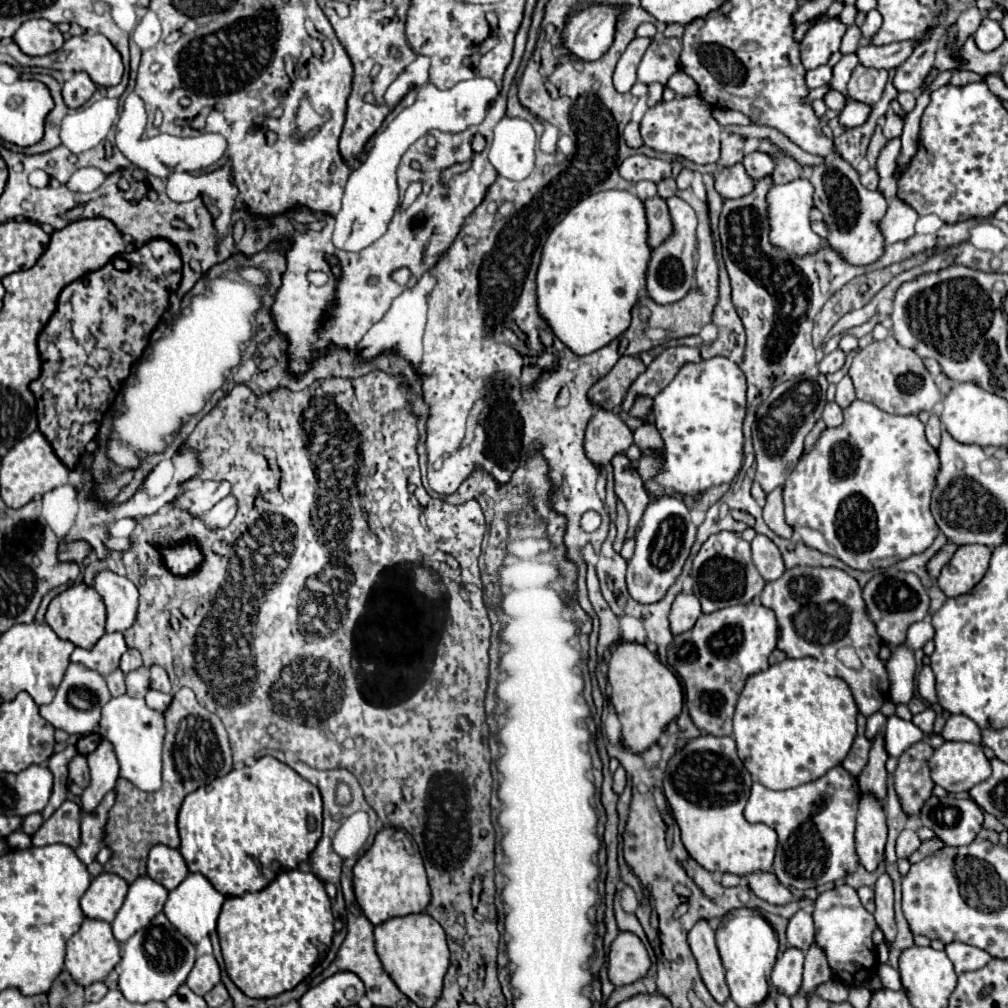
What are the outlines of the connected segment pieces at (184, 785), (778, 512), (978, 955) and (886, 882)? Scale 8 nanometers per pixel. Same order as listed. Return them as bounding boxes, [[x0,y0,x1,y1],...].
[[104,688,232,884],[764,488,792,538],[946,942,992,974],[874,872,896,942]]

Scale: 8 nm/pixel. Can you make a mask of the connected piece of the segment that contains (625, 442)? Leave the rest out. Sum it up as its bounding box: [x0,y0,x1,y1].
[584,410,632,513]

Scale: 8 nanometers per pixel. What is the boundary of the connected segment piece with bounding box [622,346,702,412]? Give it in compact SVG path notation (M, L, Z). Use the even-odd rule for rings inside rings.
M674 346L674 348L666 348L660 356L656 356L652 360L652 364L646 368L646 372L642 372L636 382L630 386L628 396L624 400L624 412L630 410L630 406L634 404L634 398L638 394L646 394L646 396L656 396L660 390L664 390L672 378L676 376L676 372L686 364L686 362L700 362L700 352L698 348L692 346Z

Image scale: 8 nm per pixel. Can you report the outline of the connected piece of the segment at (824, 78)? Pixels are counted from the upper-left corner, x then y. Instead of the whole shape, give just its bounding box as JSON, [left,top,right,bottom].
[806,66,832,88]

